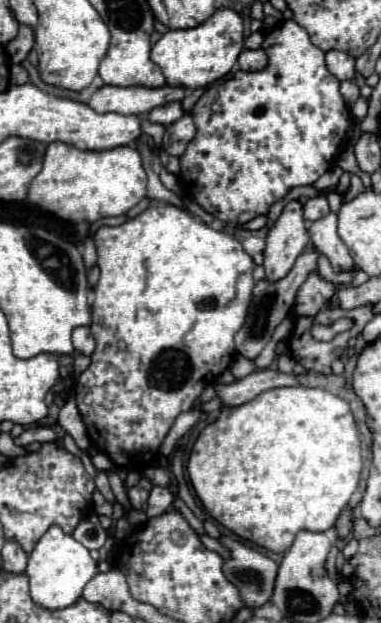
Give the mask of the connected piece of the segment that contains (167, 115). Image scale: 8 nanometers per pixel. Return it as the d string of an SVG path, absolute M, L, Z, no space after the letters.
M168 102L164 106L158 106L154 108L150 114L148 114L148 120L150 122L156 122L156 124L162 124L162 126L170 126L174 120L182 118L184 116L184 108L182 108L182 102Z

